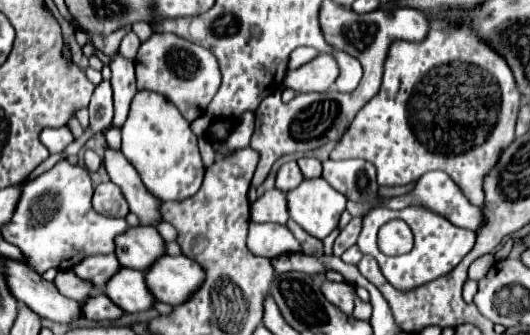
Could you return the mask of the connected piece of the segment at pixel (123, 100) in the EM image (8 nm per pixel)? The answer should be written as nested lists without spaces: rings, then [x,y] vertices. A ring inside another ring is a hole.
[[[120,53],[110,59],[112,69],[112,89],[114,89],[114,121],[112,125],[122,127],[128,117],[130,101],[136,95],[136,77],[134,77],[134,61],[122,57]]]

